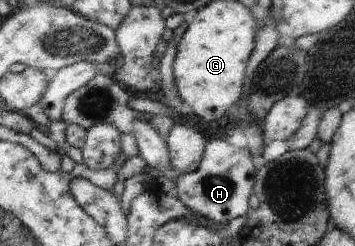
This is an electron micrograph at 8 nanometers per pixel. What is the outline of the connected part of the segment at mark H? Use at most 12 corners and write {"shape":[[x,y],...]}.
{"shape":[[208,141],[177,196],[227,223],[250,211],[256,167],[246,148]]}

